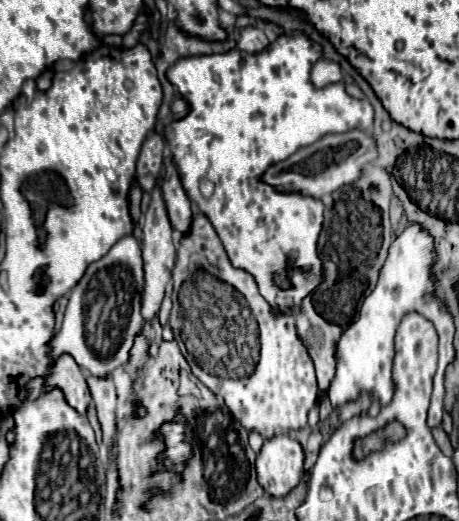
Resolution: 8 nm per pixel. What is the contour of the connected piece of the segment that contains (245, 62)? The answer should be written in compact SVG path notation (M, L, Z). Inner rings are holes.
M292 31L292 33L284 33L284 35L278 35L276 41L272 41L264 51L260 53L246 53L246 51L238 51L238 49L232 49L228 53L212 53L212 55L198 55L198 57L186 57L186 59L180 59L178 63L174 63L170 69L168 69L168 79L170 83L174 83L178 87L178 93L188 101L190 105L190 113L184 117L184 119L178 119L178 121L172 121L166 129L166 137L168 137L168 143L170 143L170 151L172 151L172 159L178 167L178 173L180 181L188 193L188 197L200 207L200 211L210 219L210 223L214 225L228 257L230 257L230 263L236 267L236 269L244 269L248 271L254 279L256 279L256 285L260 289L260 295L268 301L268 305L272 307L274 313L286 313L290 309L298 309L298 305L302 303L302 299L306 295L312 293L321 282L323 281L324 269L322 269L322 259L318 257L316 253L316 247L318 247L318 237L320 237L320 231L322 231L322 225L324 225L324 203L316 197L310 197L310 195L304 195L304 193L298 193L298 191L288 191L288 193L282 193L278 191L276 187L272 185L262 185L262 175L266 173L266 169L278 161L284 161L288 159L292 153L296 153L300 147L308 147L312 143L316 143L318 139L322 139L324 135L328 133L344 133L344 131L350 131L350 129L370 129L372 123L374 123L374 109L372 105L364 99L354 99L350 97L346 91L344 91L344 83L330 83L326 85L324 89L316 89L312 83L310 83L310 71L312 71L312 65L322 59L322 47L312 41L306 33L302 31ZM206 177L210 181L214 181L216 185L216 191L210 199L204 199L200 195L200 189L198 189L198 181ZM288 259L294 261L292 269L294 273L290 275L290 281L292 281L292 287L290 289L282 289L276 285L276 277L280 275L280 271L286 267ZM296 267L304 267L308 273L304 273L300 277L300 273L296 273Z

